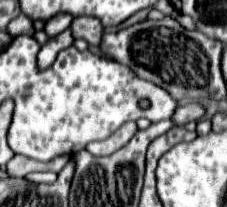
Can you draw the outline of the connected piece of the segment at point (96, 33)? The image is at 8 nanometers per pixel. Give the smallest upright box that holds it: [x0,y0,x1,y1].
[72,16,104,44]

